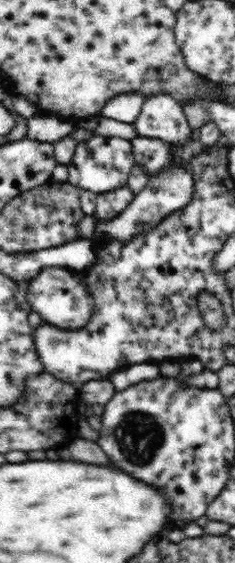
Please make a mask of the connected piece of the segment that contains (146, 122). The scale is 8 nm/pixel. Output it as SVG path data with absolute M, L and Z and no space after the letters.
M157 94L158 98L146 98L138 118L133 122L138 137L158 138L171 146L184 147L194 142L197 133L190 128L181 104L169 94Z

